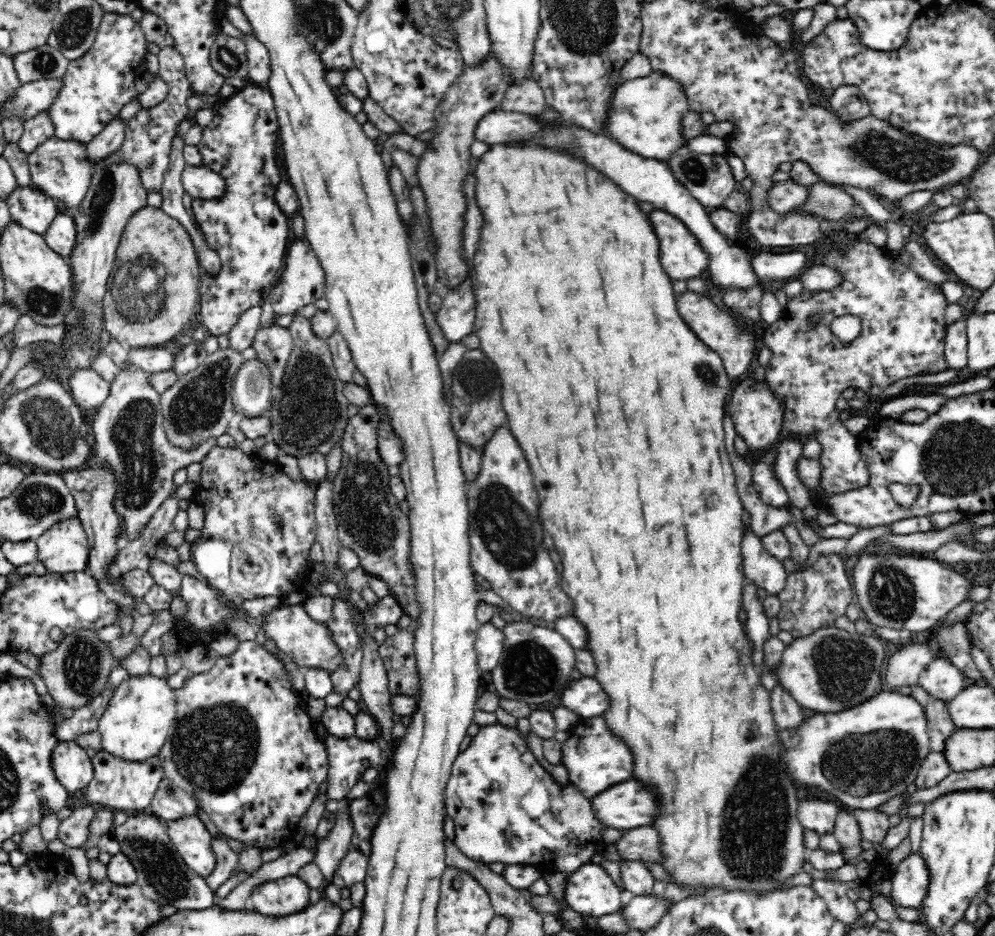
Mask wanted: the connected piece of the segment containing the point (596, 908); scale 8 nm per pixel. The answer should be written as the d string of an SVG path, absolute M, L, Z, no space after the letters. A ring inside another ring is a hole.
M591 862L566 875L564 902L582 915L604 916L622 910L620 887L600 864Z

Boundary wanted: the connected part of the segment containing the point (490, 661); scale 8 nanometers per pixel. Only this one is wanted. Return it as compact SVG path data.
M491 622L481 624L476 633L474 644L477 654L477 664L481 672L491 672L499 663L504 650L505 635L503 630L496 628Z

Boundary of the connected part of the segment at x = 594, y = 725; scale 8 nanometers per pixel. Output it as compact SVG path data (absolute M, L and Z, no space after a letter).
M604 717L581 718L568 732L568 739L562 742L560 765L568 769L569 782L582 790L588 799L592 800L599 792L612 785L633 778L634 753L622 737L608 729Z

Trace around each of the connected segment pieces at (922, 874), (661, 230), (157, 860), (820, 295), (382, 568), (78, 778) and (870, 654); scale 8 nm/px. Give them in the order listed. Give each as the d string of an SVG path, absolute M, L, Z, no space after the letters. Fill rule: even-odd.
M919 852L902 860L891 880L891 902L895 908L918 908L928 892L929 870Z
M656 209L648 213L650 223L654 227L654 233L660 241L660 264L664 272L673 280L690 280L690 278L706 279L708 273L708 253L702 249L696 235L686 227L684 221L680 221L669 212Z
M149 811L132 814L126 822L113 825L110 829L118 844L120 852L134 865L137 872L136 884L140 886L144 896L159 905L175 906L180 910L204 910L215 905L216 896L208 886L204 877L185 864L178 849L173 845L165 821Z
M853 236L846 244L842 245L842 248L830 248L830 250L824 250L822 255L823 264L828 265L830 268L842 273L844 277L844 282L838 284L837 288L834 288L831 292L812 292L807 289L804 290L800 297L788 300L784 311L782 312L781 322L776 322L772 325L765 326L765 332L763 337L764 346L767 346L772 353L767 368L765 370L764 381L768 383L768 387L780 397L780 403L784 403L784 418L782 418L782 438L798 437L798 439L804 440L816 439L822 443L822 454L819 454L820 465L822 465L822 482L820 482L821 492L816 493L818 497L830 498L830 496L836 496L838 493L848 492L850 490L857 490L858 488L863 488L868 484L870 480L870 473L868 473L868 465L861 455L861 451L857 444L857 439L854 435L846 429L845 423L842 421L843 413L836 409L836 400L842 397L841 394L846 388L862 389L868 393L872 398L877 398L883 390L894 384L896 380L900 378L910 378L910 376L922 376L922 374L938 374L938 372L944 372L948 370L949 366L945 359L945 336L946 330L949 324L946 323L944 319L944 310L948 306L949 302L946 297L942 295L940 291L940 286L924 280L916 271L908 268L897 255L892 251L884 251L882 247L878 247L865 240L864 238L859 238L858 236ZM847 314L852 314L857 316L861 320L861 334L860 336L854 338L850 343L842 343L838 340L834 333L831 331L830 323L834 318L839 316L844 316Z
M373 403L362 407L349 419L342 436L342 457L340 468L333 479L333 502L337 534L341 547L354 550L360 563L371 576L378 577L388 584L390 595L398 601L405 614L412 618L420 616L420 603L416 601L416 579L411 566L411 527L408 516L400 510L400 501L391 494L391 479L388 465L380 458L378 451L378 424L385 417L378 405Z
M60 741L52 750L52 767L58 781L72 795L81 793L94 779L90 756L76 741Z
M824 628L785 646L776 668L777 682L809 713L846 711L876 694L882 680L884 658L886 648L878 636Z

